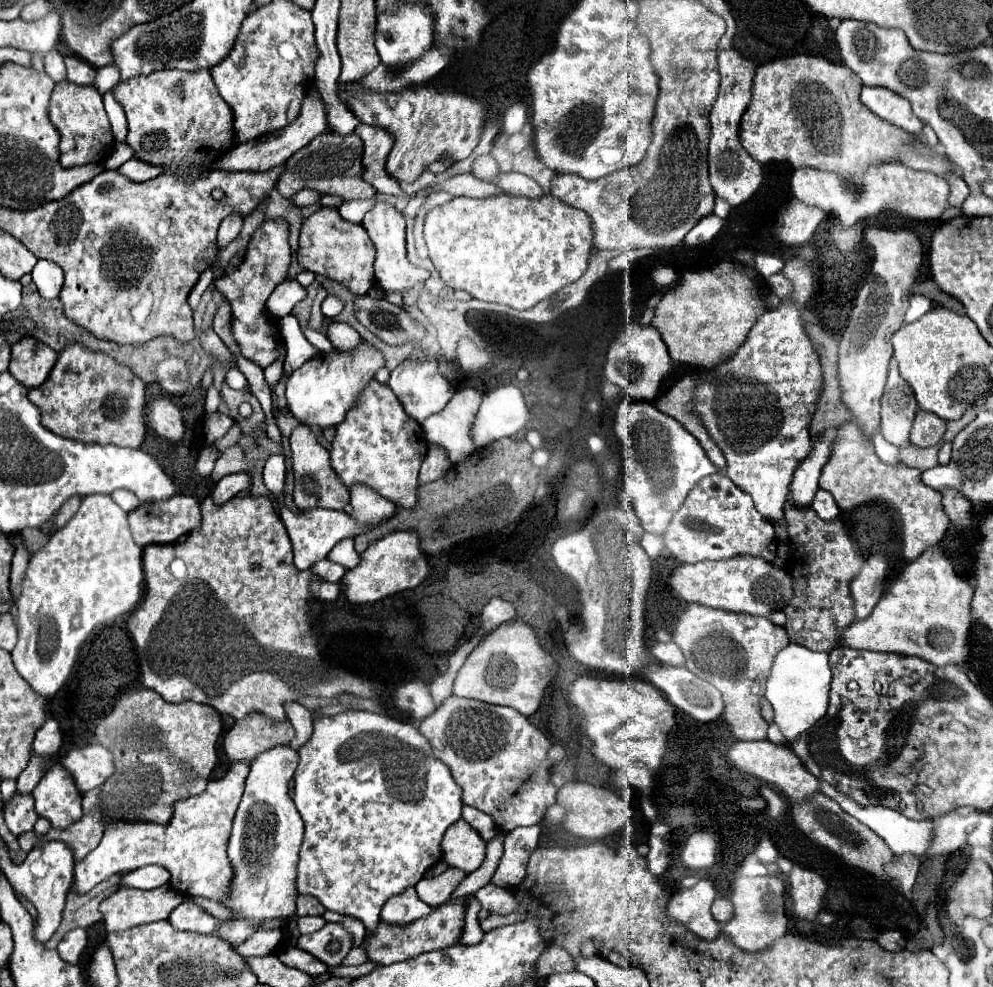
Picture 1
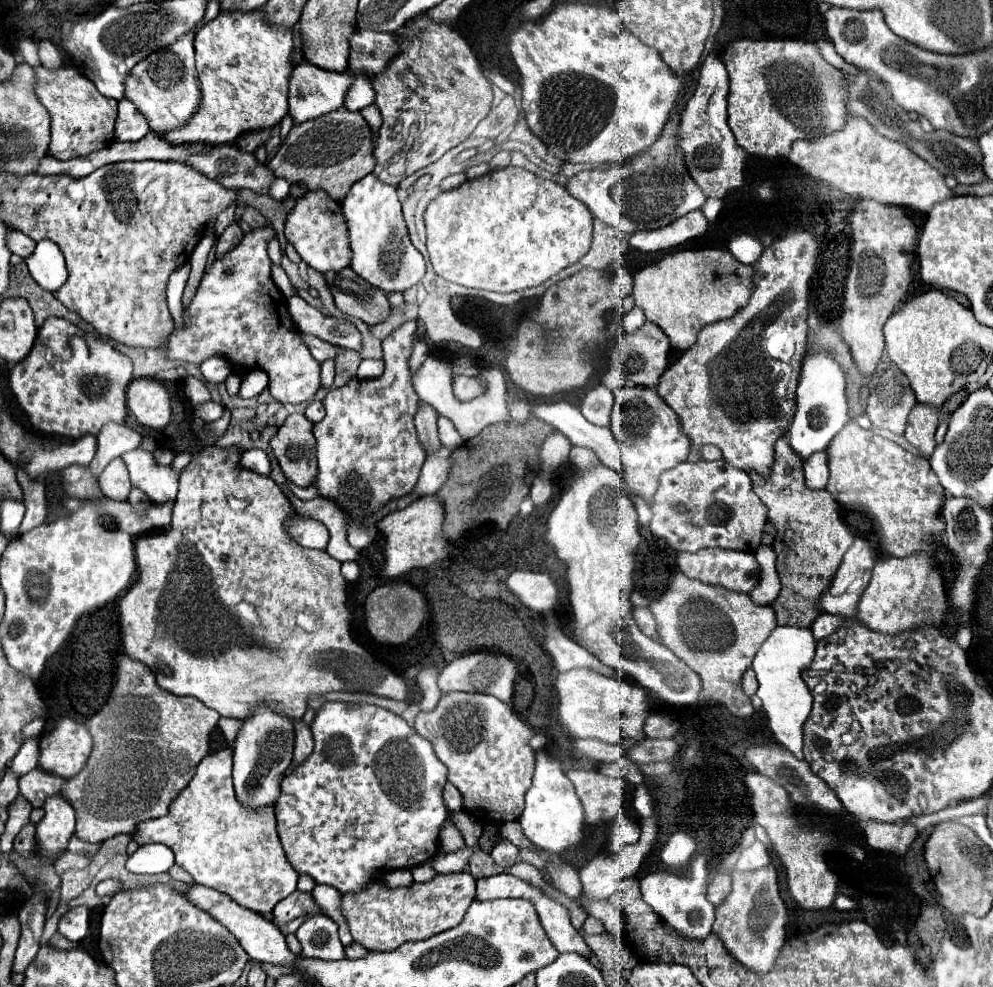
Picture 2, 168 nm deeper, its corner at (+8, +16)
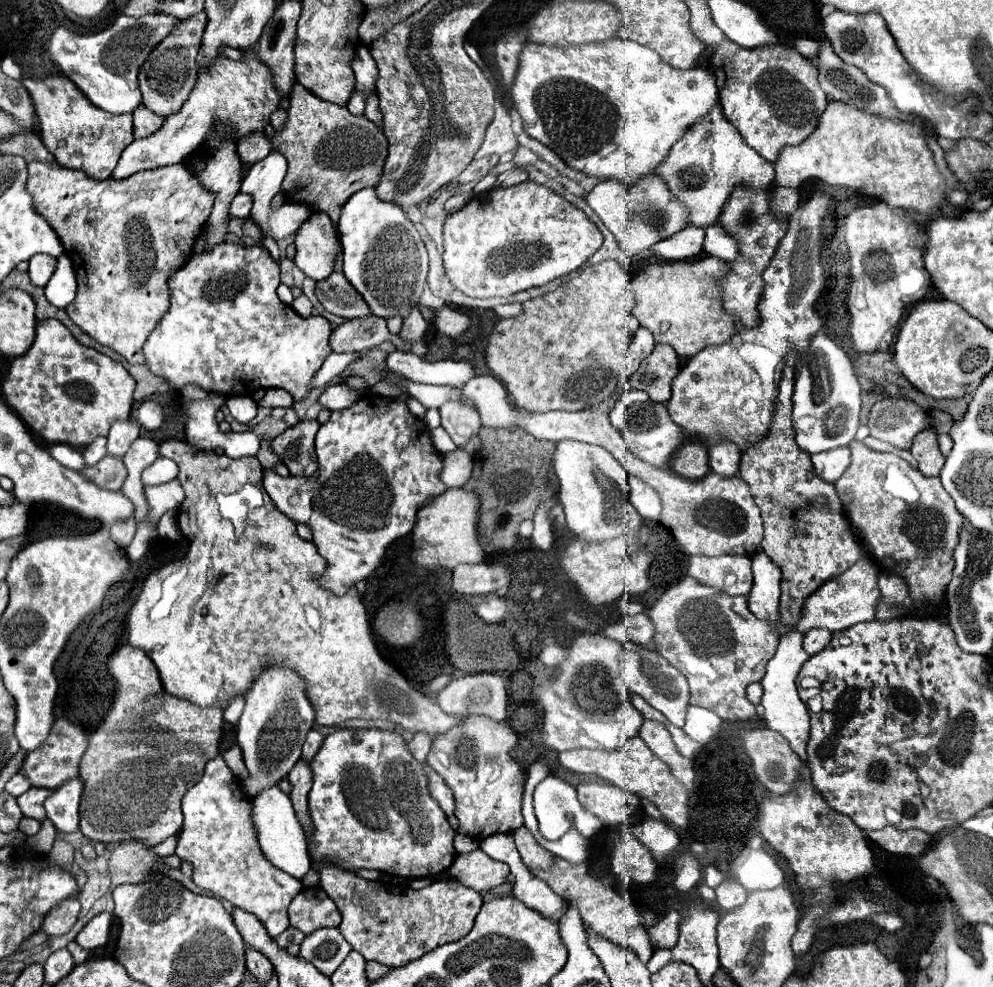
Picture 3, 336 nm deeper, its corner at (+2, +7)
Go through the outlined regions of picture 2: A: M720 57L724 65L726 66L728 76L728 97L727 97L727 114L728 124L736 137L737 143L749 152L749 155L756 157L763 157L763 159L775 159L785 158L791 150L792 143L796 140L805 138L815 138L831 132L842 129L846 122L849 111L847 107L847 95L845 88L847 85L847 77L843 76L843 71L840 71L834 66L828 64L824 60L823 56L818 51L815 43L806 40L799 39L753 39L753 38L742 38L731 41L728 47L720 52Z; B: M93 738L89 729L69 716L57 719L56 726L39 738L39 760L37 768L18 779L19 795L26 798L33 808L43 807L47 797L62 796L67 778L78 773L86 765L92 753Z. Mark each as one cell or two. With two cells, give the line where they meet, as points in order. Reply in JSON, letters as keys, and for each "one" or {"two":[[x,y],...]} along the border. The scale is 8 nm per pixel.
{"A":"one","B":{"two":[[37,767],[51,774],[65,779]]}}

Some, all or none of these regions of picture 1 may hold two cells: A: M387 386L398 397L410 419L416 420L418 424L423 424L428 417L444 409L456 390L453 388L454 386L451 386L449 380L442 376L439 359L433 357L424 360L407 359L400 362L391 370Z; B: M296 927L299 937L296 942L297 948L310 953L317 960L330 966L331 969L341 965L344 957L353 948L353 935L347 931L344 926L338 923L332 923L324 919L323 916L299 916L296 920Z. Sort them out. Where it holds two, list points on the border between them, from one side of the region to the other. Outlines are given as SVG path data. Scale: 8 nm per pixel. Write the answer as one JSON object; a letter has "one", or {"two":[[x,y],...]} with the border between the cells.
{"A":"one","B":{"two":[[327,923],[313,932],[299,935]]}}

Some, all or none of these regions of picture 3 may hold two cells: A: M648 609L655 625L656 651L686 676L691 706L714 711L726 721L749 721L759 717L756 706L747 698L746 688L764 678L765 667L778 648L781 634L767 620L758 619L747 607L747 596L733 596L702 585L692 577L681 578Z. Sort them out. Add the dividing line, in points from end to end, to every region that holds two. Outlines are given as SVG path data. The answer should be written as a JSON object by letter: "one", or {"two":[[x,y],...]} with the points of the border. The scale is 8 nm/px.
{"A":"one"}

